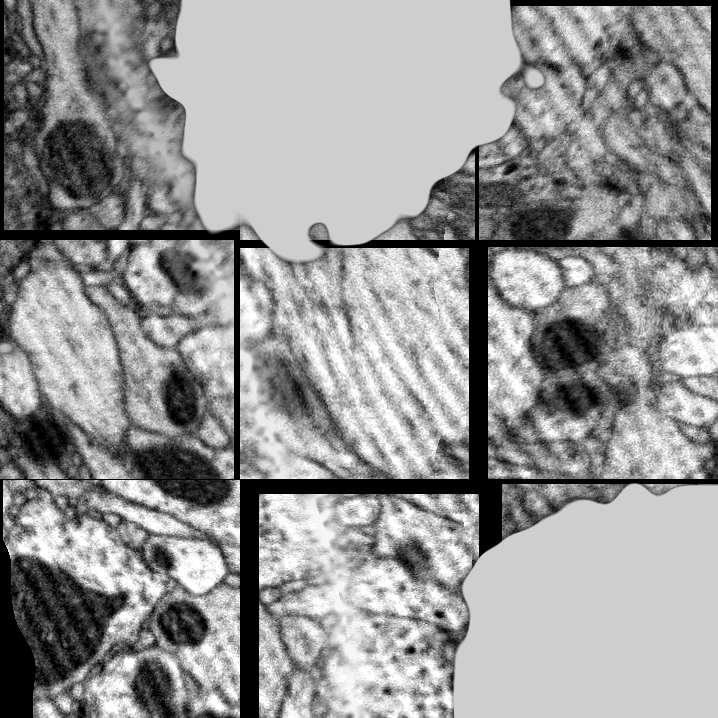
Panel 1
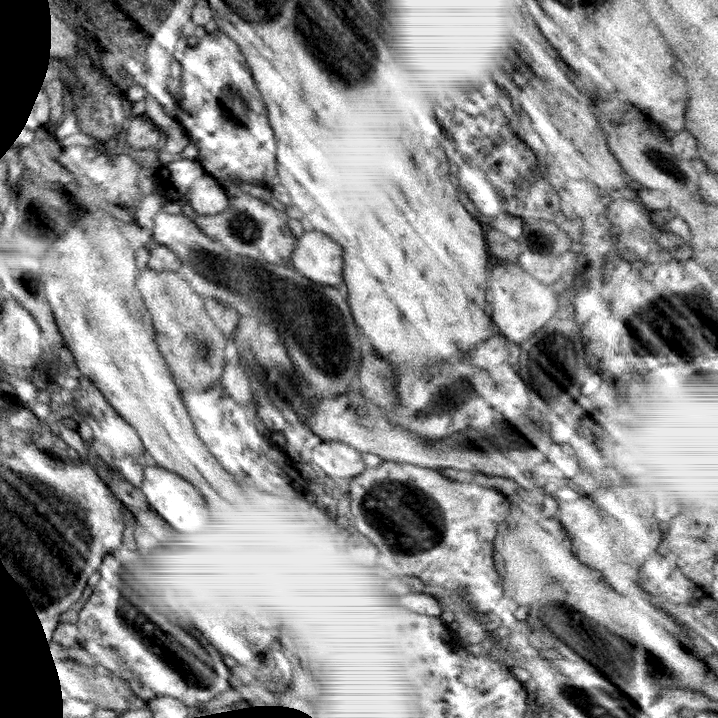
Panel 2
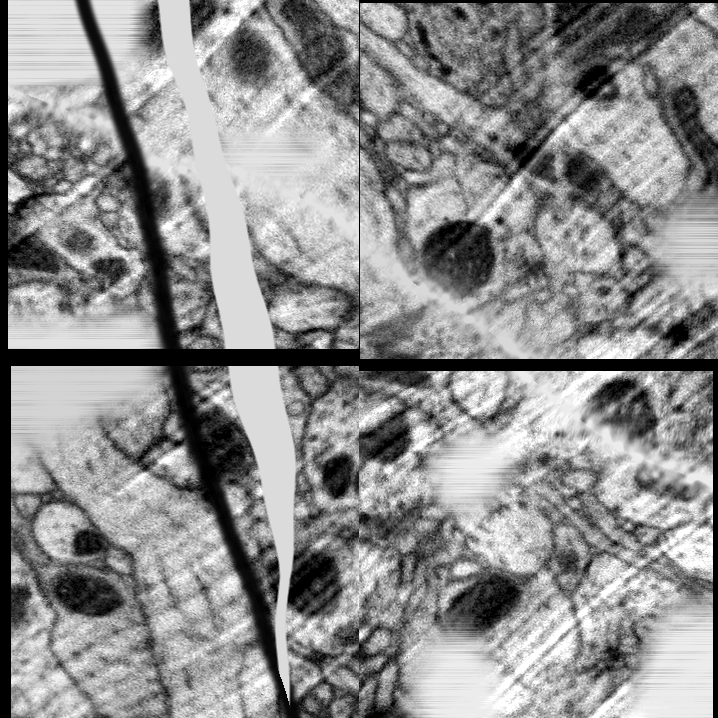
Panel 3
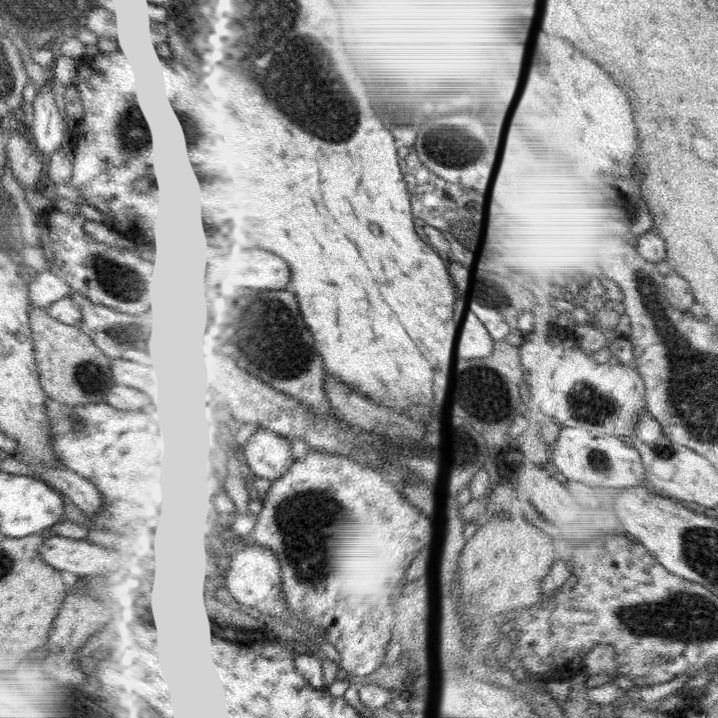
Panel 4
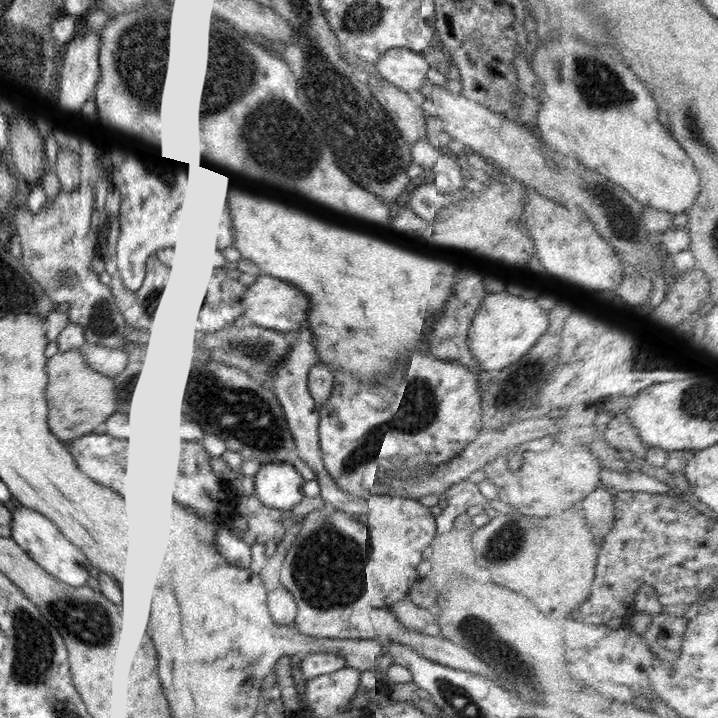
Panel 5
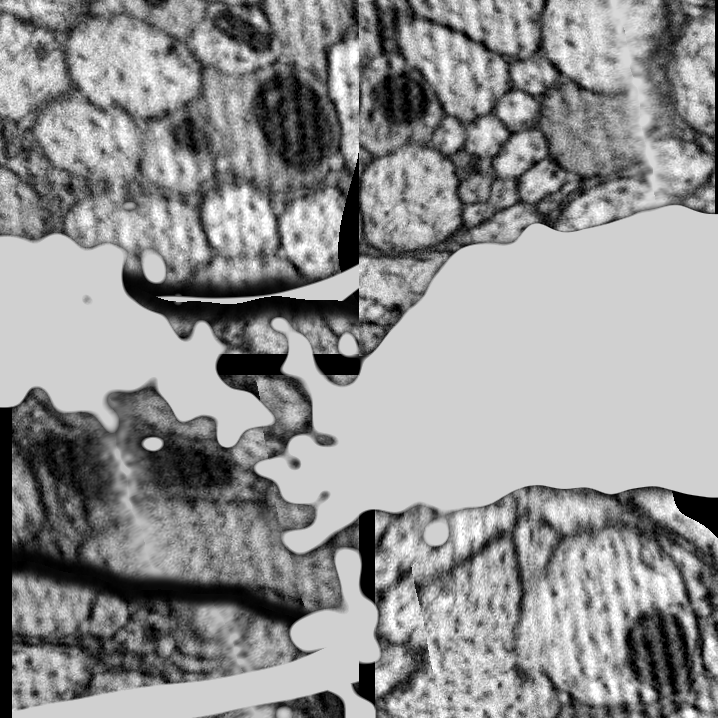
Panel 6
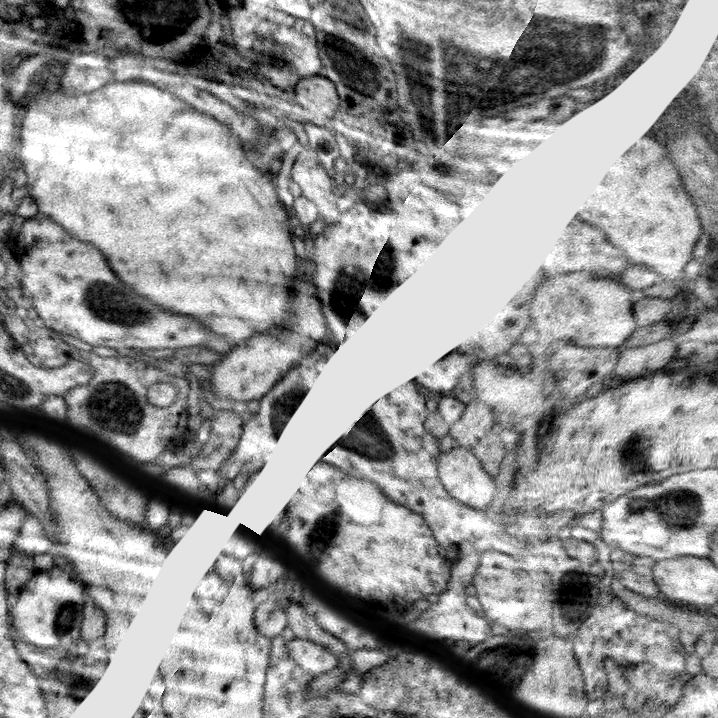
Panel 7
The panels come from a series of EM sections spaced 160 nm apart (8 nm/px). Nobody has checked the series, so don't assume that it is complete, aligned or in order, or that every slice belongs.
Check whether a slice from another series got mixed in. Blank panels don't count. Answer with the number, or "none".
6

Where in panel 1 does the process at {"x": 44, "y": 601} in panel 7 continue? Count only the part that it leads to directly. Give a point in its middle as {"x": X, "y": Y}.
{"x": 198, "y": 566}

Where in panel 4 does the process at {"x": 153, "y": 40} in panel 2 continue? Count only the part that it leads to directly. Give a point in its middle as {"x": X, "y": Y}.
{"x": 47, "y": 130}

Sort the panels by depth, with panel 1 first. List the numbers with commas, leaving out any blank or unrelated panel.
1, 4, 2, 5, 3, 7

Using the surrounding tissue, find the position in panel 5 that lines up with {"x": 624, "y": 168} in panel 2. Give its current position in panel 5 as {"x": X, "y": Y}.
{"x": 608, "y": 258}

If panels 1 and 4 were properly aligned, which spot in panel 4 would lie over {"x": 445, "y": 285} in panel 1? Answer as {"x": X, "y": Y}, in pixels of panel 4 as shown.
{"x": 436, "y": 315}

